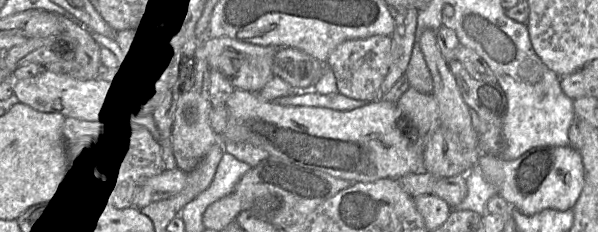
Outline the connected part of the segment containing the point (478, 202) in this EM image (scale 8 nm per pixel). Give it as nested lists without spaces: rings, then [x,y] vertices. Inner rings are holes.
[[[477,164],[473,166],[466,176],[467,195],[454,210],[472,210],[480,215],[487,213],[488,200],[498,193],[498,188],[487,181],[482,169]]]

